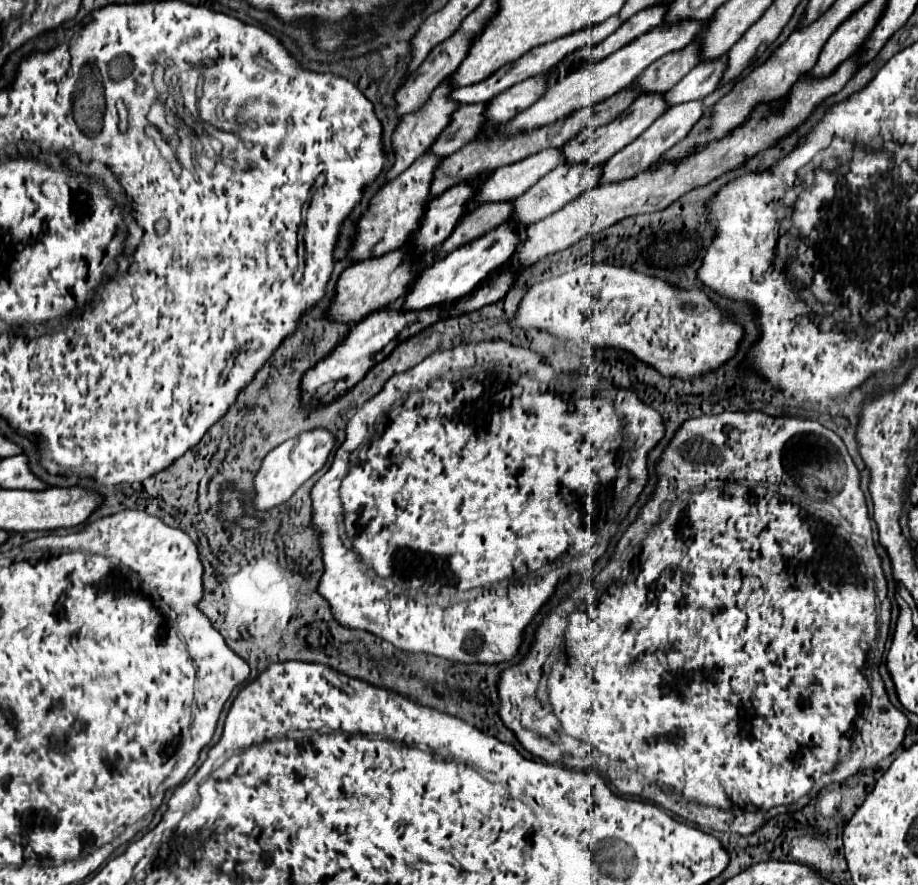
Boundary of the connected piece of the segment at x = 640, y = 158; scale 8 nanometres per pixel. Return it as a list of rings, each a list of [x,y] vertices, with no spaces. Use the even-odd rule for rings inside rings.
[[[688,101],[688,103],[672,105],[672,107],[670,107],[662,117],[658,117],[636,141],[632,141],[630,145],[626,145],[626,147],[620,149],[614,157],[608,159],[600,183],[612,183],[612,181],[618,181],[618,179],[634,177],[638,171],[642,171],[642,169],[646,169],[648,165],[652,165],[664,151],[668,151],[670,147],[674,147],[678,141],[682,141],[682,139],[692,131],[692,127],[700,121],[700,115],[704,115],[704,105],[702,105],[702,101]]]

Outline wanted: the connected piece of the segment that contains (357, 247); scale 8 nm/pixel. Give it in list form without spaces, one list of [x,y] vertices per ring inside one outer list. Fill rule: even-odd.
[[[432,151],[420,155],[406,171],[402,171],[396,179],[388,181],[376,197],[370,201],[370,209],[360,217],[358,221],[358,233],[354,241],[352,261],[362,261],[374,255],[384,255],[386,251],[392,251],[406,243],[410,235],[416,235],[420,229],[420,219],[424,217],[426,205],[428,205],[428,187],[432,185],[432,171],[440,165],[440,155],[434,155]]]

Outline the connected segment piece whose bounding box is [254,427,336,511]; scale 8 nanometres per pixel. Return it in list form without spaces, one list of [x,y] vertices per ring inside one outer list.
[[[316,427],[316,429],[308,429],[304,433],[300,433],[296,439],[288,439],[284,441],[280,447],[276,447],[274,451],[270,451],[264,461],[262,467],[254,479],[254,487],[256,487],[256,495],[254,495],[254,505],[260,511],[268,511],[280,503],[284,503],[286,499],[292,497],[292,493],[304,483],[308,481],[316,471],[322,469],[322,465],[326,463],[330,451],[336,445],[336,435],[324,427]]]

